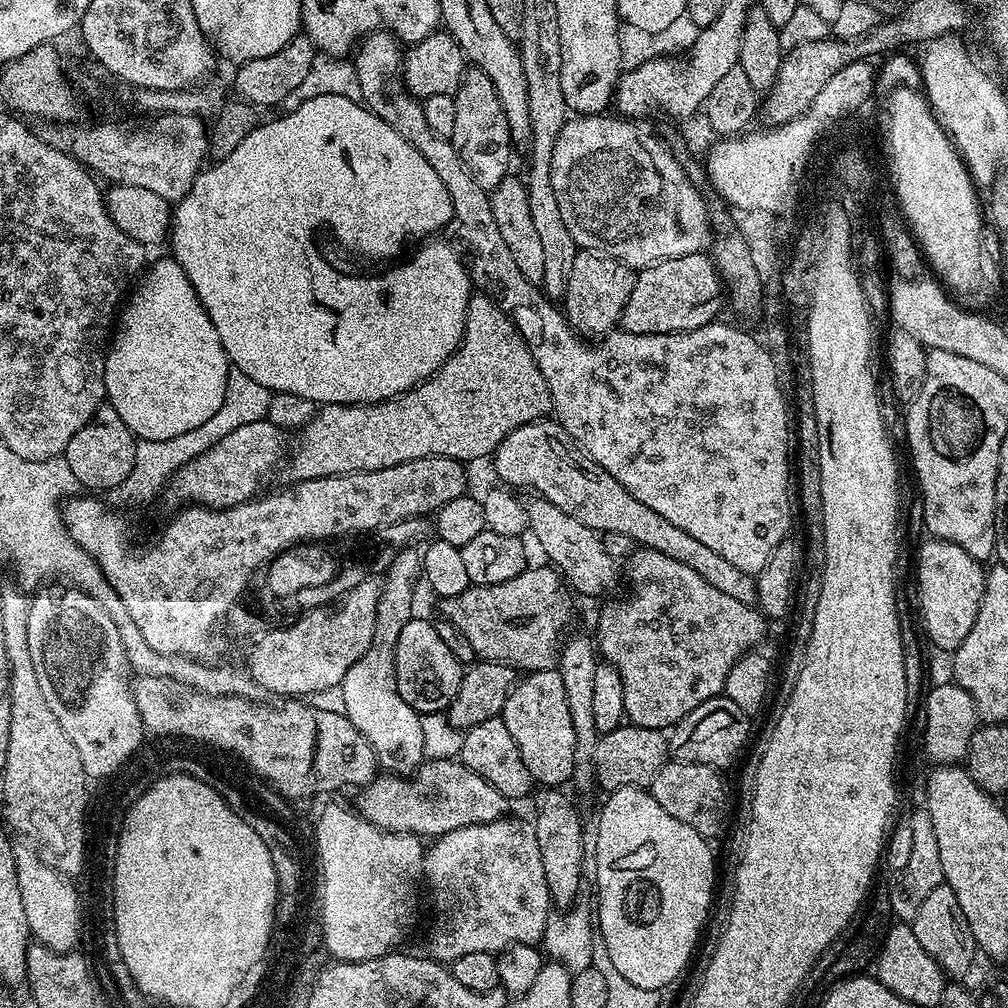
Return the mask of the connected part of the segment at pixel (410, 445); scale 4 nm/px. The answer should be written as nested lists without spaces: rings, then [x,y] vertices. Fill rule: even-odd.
[[[472,294],[468,297],[468,309],[466,310],[466,322],[464,323],[464,336],[456,352],[447,360],[441,368],[432,376],[425,378],[421,384],[416,384],[410,391],[395,396],[389,400],[379,400],[377,404],[325,404],[317,407],[316,412],[299,429],[296,440],[296,449],[292,452],[292,480],[317,480],[323,476],[341,476],[347,472],[369,472],[370,470],[386,470],[386,466],[398,466],[402,462],[410,462],[427,456],[445,456],[454,458],[461,462],[467,462],[483,455],[492,456],[497,446],[511,431],[527,423],[534,423],[536,420],[545,419],[552,407],[552,399],[546,386],[546,378],[542,370],[534,362],[522,334],[512,324],[511,315],[505,309],[499,308],[489,296],[483,294]]]

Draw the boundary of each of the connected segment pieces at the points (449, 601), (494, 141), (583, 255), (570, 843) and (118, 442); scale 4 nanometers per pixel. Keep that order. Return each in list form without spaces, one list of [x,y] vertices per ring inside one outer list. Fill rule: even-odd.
[[[529,566],[522,574],[518,574],[518,578],[510,578],[510,582],[474,584],[462,590],[462,594],[445,596],[439,601],[439,615],[449,620],[458,630],[462,630],[462,634],[466,634],[480,660],[498,660],[501,664],[511,664],[517,669],[524,668],[520,670],[533,672],[556,668],[558,653],[562,647],[560,631],[568,620],[568,600],[564,597],[566,584],[555,567],[543,567]]]
[[[472,66],[465,71],[464,81],[454,95],[458,110],[454,134],[450,137],[454,150],[458,150],[461,158],[466,158],[464,165],[470,170],[470,174],[476,176],[477,182],[484,182],[486,190],[498,189],[498,176],[503,176],[502,166],[510,166],[508,150],[502,145],[507,146],[512,138],[502,102],[498,100],[498,90],[494,90],[494,82],[490,82],[481,68]]]
[[[577,251],[562,297],[562,311],[571,328],[584,338],[607,336],[620,323],[626,298],[630,298],[630,290],[634,290],[637,275],[637,269],[626,268],[598,252]]]
[[[556,786],[541,787],[530,803],[536,807],[530,831],[538,842],[538,854],[542,854],[542,870],[546,870],[546,886],[552,904],[560,910],[570,909],[582,892],[580,863],[584,860],[584,828],[580,825],[580,812],[564,790]]]
[[[102,406],[92,415],[92,421],[82,426],[82,430],[74,434],[74,438],[70,438],[62,459],[70,466],[81,489],[111,490],[126,482],[126,478],[130,478],[130,470],[134,470],[137,439],[138,437],[126,426],[126,422],[118,418],[118,410],[114,410],[111,406]]]

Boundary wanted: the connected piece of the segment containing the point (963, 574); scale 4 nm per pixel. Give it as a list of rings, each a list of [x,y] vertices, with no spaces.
[[[935,538],[925,541],[916,560],[916,584],[920,587],[920,616],[924,619],[924,632],[938,647],[955,650],[970,634],[970,626],[974,626],[984,593],[986,568],[954,542]]]

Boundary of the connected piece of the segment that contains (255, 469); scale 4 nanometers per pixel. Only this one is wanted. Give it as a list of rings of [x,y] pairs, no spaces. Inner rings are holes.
[[[267,418],[246,422],[246,426],[230,430],[226,438],[195,456],[189,464],[181,466],[168,481],[166,492],[181,500],[179,503],[184,506],[232,508],[235,504],[243,504],[261,491],[260,483],[267,478],[268,471],[275,466],[284,448],[284,436],[285,429],[272,424]]]

